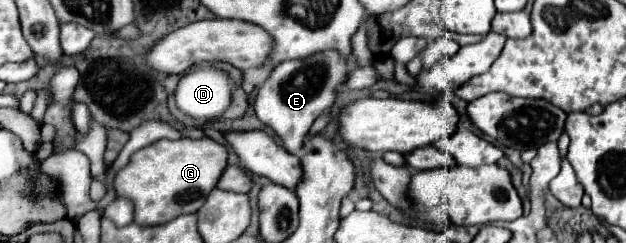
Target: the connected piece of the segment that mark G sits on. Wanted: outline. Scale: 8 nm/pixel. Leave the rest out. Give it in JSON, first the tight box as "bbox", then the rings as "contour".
{"bbox":[114,138,226,226],"contour":[[[184,138],[184,140],[158,140],[142,150],[138,150],[136,154],[132,154],[130,162],[120,168],[114,176],[114,190],[116,196],[120,198],[128,198],[134,204],[134,222],[140,226],[156,226],[160,222],[170,222],[172,218],[180,216],[180,214],[192,214],[196,212],[206,196],[210,194],[210,190],[216,186],[218,178],[222,176],[224,168],[226,168],[226,148],[210,138],[202,138],[202,140],[192,140],[192,138]]]}

